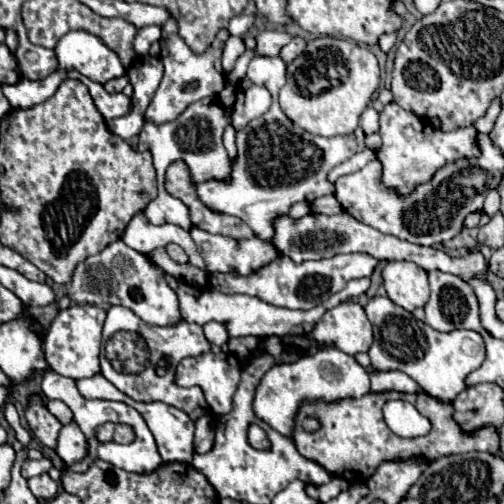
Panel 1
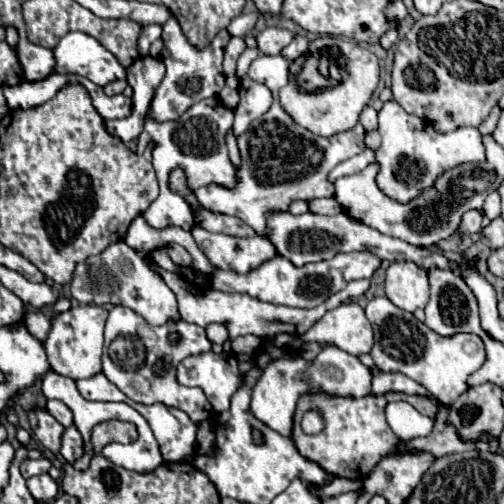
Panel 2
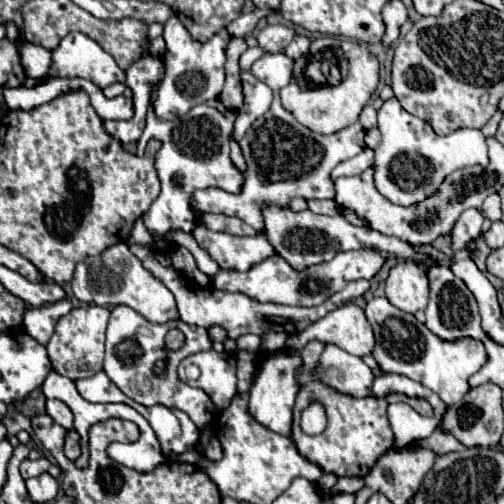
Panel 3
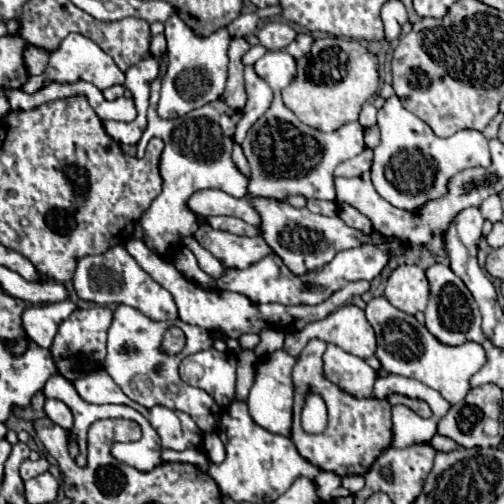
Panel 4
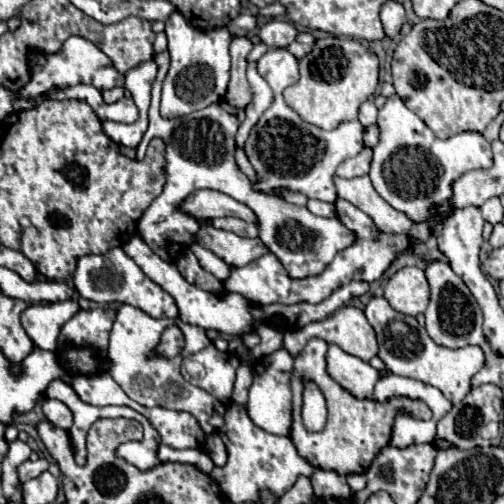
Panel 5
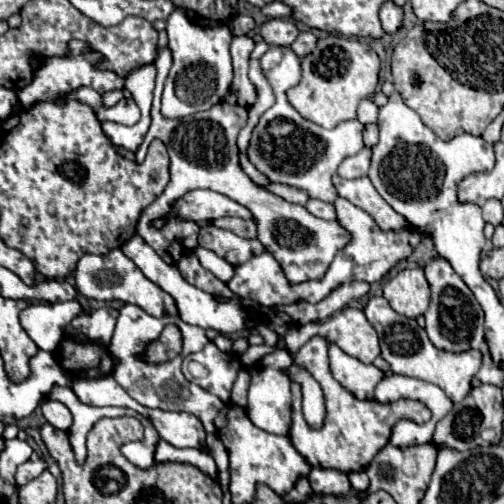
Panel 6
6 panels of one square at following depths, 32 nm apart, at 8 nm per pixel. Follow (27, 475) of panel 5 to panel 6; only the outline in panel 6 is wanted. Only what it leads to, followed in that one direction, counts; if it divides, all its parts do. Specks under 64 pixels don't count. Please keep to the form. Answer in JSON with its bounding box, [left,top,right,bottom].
[16,460,48,486]

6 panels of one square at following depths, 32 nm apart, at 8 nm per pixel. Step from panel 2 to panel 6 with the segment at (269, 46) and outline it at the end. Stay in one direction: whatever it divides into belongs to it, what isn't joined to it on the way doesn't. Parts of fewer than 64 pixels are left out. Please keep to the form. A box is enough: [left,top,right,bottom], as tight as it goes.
[260,18,300,46]

